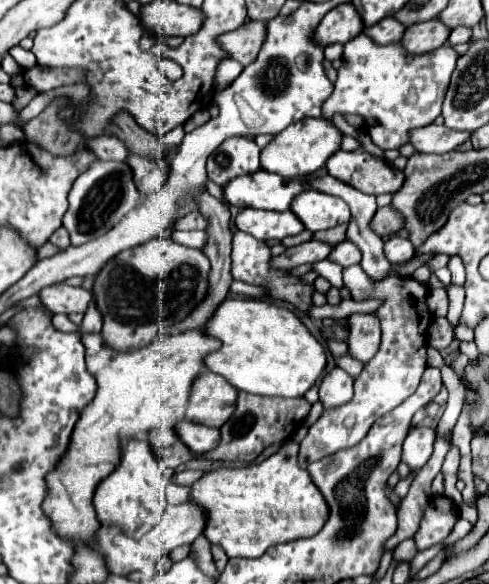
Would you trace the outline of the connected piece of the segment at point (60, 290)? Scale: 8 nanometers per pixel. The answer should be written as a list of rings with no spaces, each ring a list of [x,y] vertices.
[[[58,282],[58,284],[50,284],[42,288],[42,292],[38,292],[38,298],[50,312],[70,314],[70,312],[86,312],[92,292]]]

